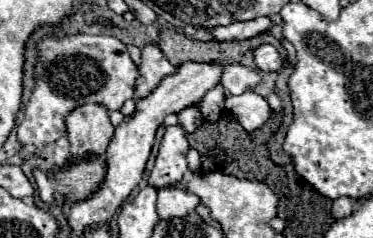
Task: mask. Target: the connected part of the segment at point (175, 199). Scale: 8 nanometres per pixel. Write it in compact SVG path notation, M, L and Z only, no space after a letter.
M165 188L157 196L157 214L161 220L181 218L195 210L199 204L199 198L195 194L189 194L179 188Z

